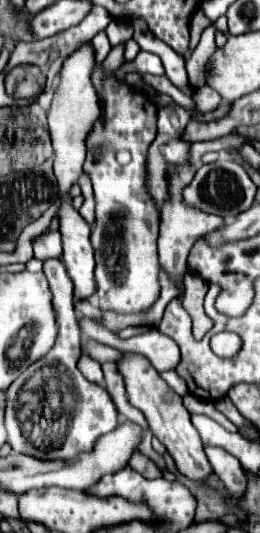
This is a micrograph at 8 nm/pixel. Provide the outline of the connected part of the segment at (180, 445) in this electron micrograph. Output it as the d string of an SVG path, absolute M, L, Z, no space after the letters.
M125 353L123 361L119 363L119 371L125 377L125 389L127 389L129 403L145 413L151 433L167 447L169 455L175 459L179 473L185 475L187 479L197 481L203 487L207 487L207 479L213 475L213 469L205 457L203 443L191 423L189 411L181 403L181 397L167 387L167 383L159 377L159 373L151 367L151 363L147 363L147 359L141 355Z

